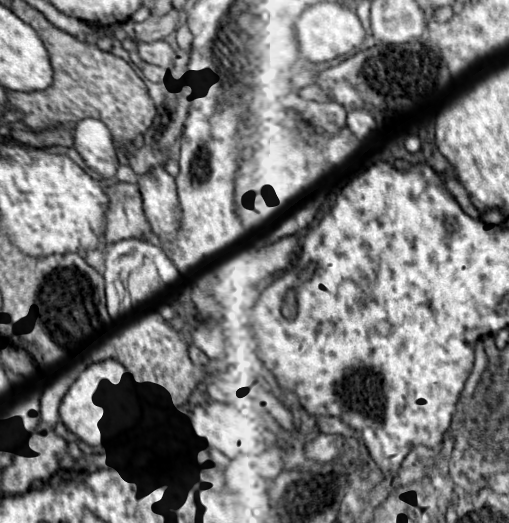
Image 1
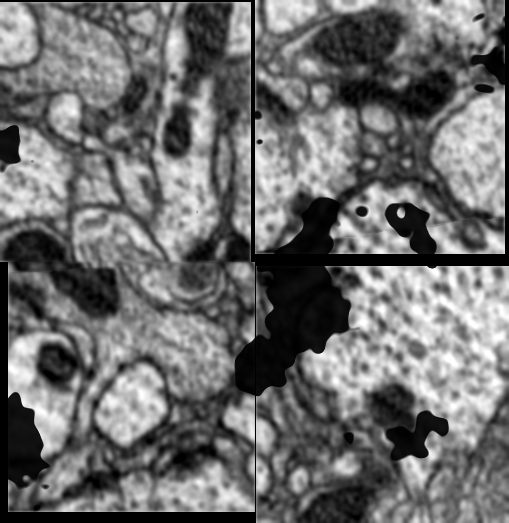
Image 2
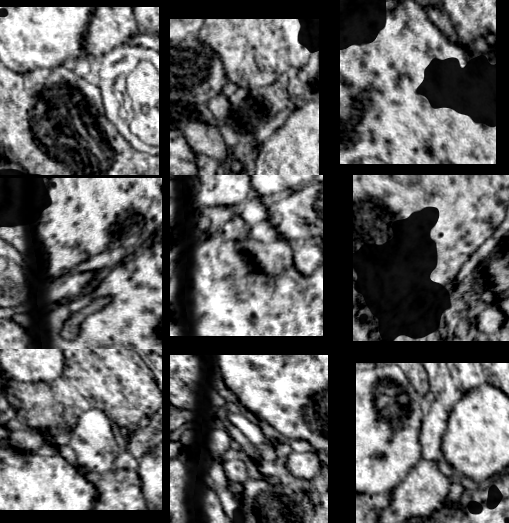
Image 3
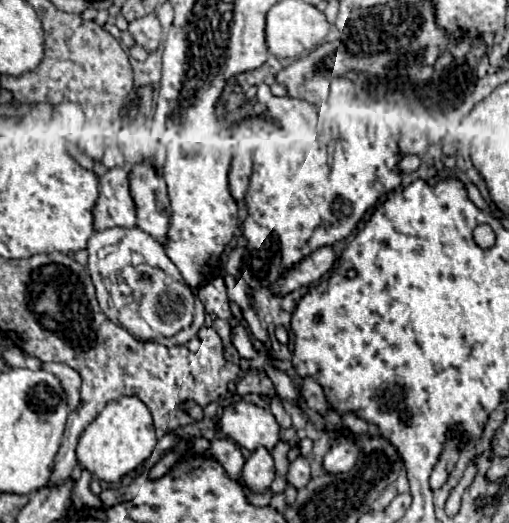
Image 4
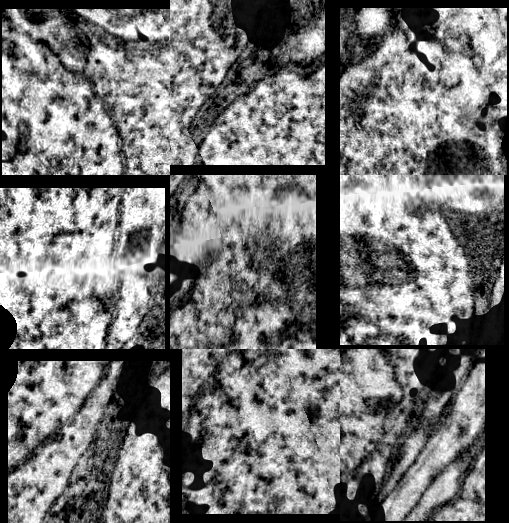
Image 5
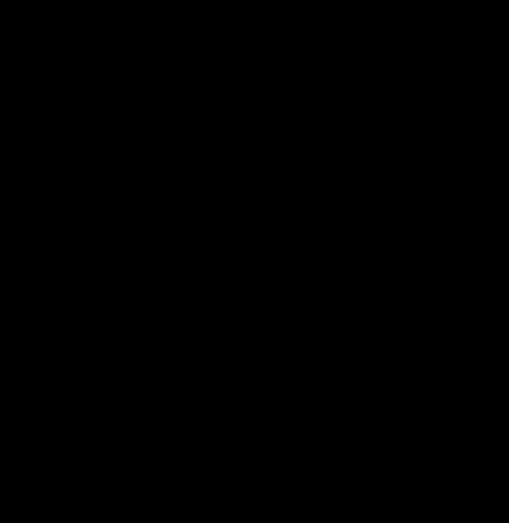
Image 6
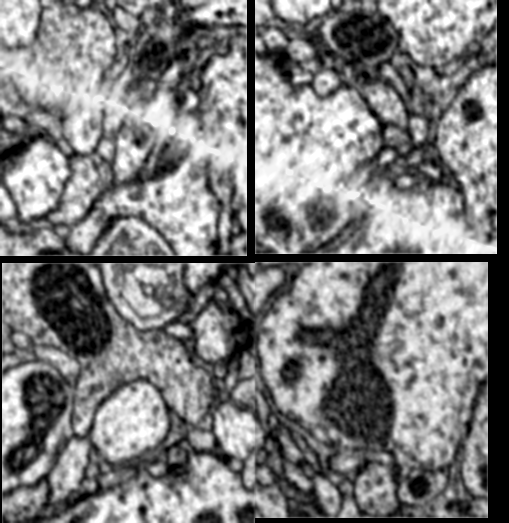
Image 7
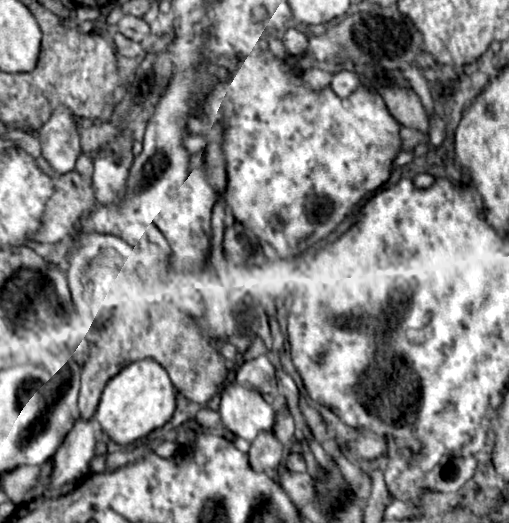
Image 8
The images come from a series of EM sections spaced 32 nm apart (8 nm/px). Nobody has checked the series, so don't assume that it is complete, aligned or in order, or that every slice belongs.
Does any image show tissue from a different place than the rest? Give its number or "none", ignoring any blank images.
5

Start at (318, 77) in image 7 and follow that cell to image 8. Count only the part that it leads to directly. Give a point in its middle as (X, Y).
(344, 83)

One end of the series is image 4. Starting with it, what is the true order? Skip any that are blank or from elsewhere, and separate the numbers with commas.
4, 2, 1, 3, 8, 7

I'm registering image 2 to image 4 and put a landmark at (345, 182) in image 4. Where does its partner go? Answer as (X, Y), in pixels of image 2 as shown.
(307, 184)

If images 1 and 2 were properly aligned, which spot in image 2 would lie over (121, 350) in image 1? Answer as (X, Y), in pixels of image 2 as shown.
(157, 349)

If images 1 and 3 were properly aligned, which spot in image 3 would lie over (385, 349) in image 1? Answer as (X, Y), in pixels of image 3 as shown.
(404, 197)

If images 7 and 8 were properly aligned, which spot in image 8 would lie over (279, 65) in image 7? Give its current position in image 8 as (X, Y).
(299, 65)

